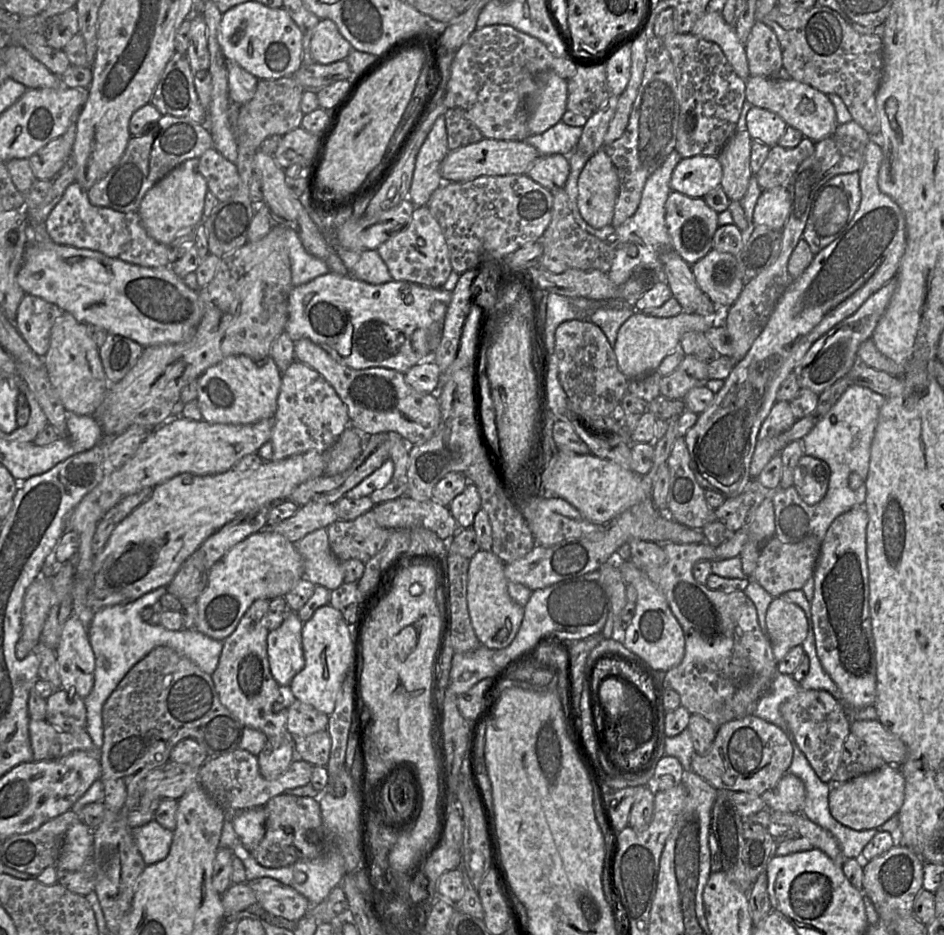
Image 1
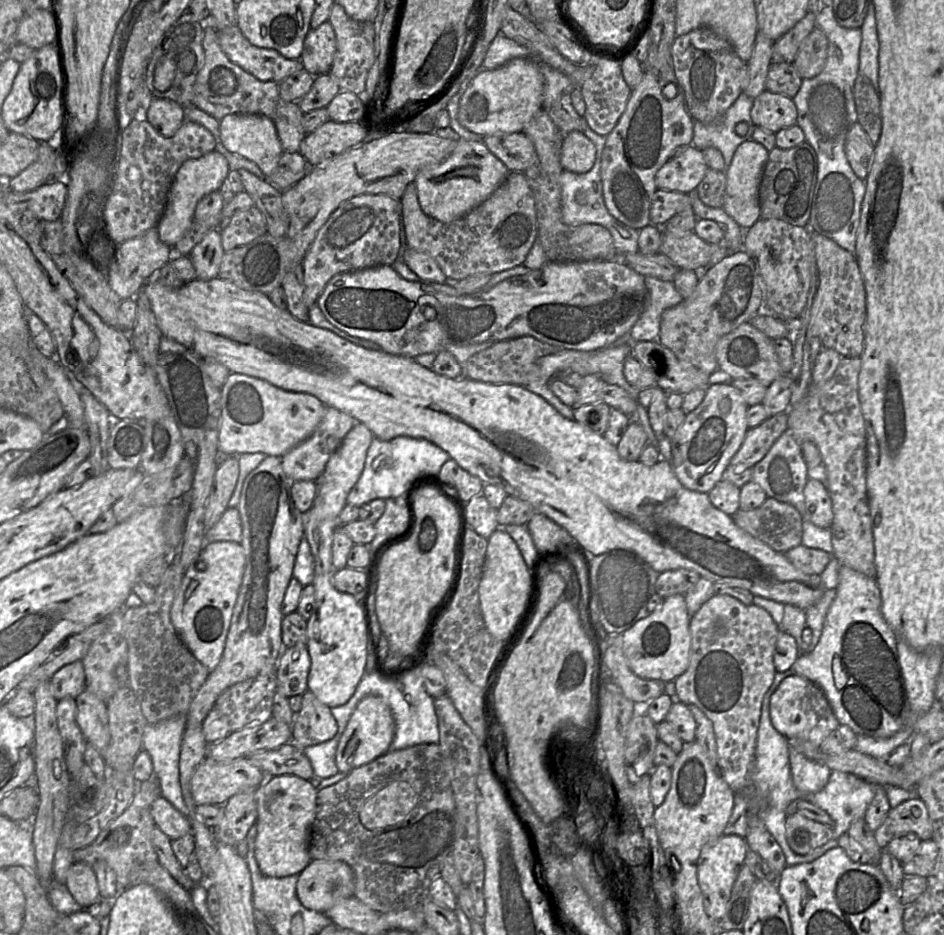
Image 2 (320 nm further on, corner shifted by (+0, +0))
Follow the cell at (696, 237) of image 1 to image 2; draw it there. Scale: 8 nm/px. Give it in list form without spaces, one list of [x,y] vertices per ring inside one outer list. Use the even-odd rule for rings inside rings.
[[[657,189],[650,206],[651,224],[663,227],[675,214],[692,208],[689,194]]]

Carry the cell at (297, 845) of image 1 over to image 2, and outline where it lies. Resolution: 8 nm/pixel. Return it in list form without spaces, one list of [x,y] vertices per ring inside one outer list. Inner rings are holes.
[[[419,744],[387,752],[371,763],[352,770],[338,783],[320,790],[308,850],[312,860],[342,861],[348,864],[354,872],[353,897],[370,909],[378,913],[401,911],[422,903],[431,883],[440,876],[442,861],[453,850],[455,824],[455,800],[439,744]],[[394,781],[405,781],[413,787],[418,796],[416,807],[405,820],[397,824],[381,829],[367,829],[360,821],[362,807]]]

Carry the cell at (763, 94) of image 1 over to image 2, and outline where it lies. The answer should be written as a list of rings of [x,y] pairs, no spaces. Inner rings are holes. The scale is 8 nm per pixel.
[[[858,121],[849,128],[845,154],[853,172],[864,181],[873,164],[874,147]]]

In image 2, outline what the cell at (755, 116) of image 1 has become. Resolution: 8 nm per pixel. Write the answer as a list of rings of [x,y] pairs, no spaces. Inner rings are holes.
[[[768,90],[754,98],[750,115],[755,126],[774,134],[797,122],[797,108],[793,99]]]

